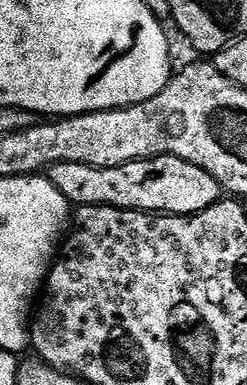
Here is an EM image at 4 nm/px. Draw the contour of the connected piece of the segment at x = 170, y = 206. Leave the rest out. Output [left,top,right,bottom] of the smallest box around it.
[46,156,221,216]

